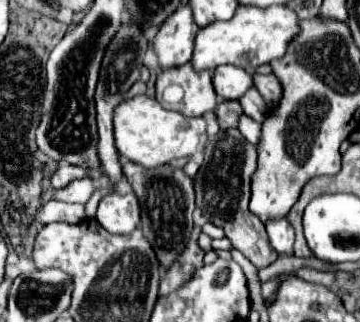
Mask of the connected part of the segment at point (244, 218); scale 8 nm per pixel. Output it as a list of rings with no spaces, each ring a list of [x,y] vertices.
[[[238,128],[220,130],[212,136],[204,148],[204,162],[196,176],[196,206],[208,214],[208,220],[226,230],[226,236],[256,268],[270,266],[278,254],[268,246],[266,228],[248,210],[250,200],[250,178],[256,170],[256,148],[240,134]]]

